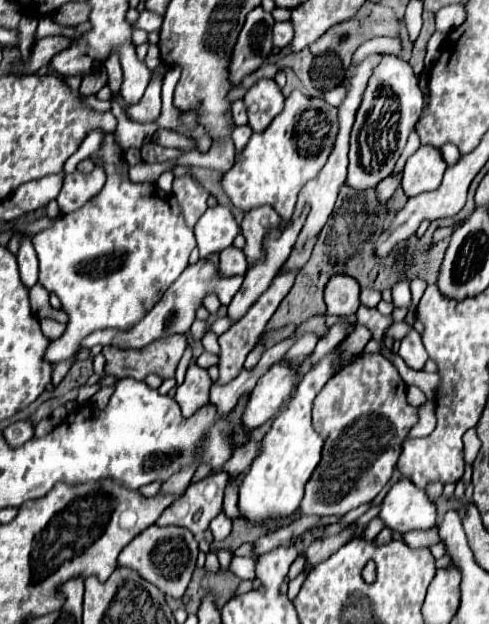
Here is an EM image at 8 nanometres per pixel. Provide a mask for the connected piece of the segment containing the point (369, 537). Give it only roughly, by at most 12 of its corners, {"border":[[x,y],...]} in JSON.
{"border":[[379,517],[372,519],[363,533],[363,539],[373,541],[385,527]]}

